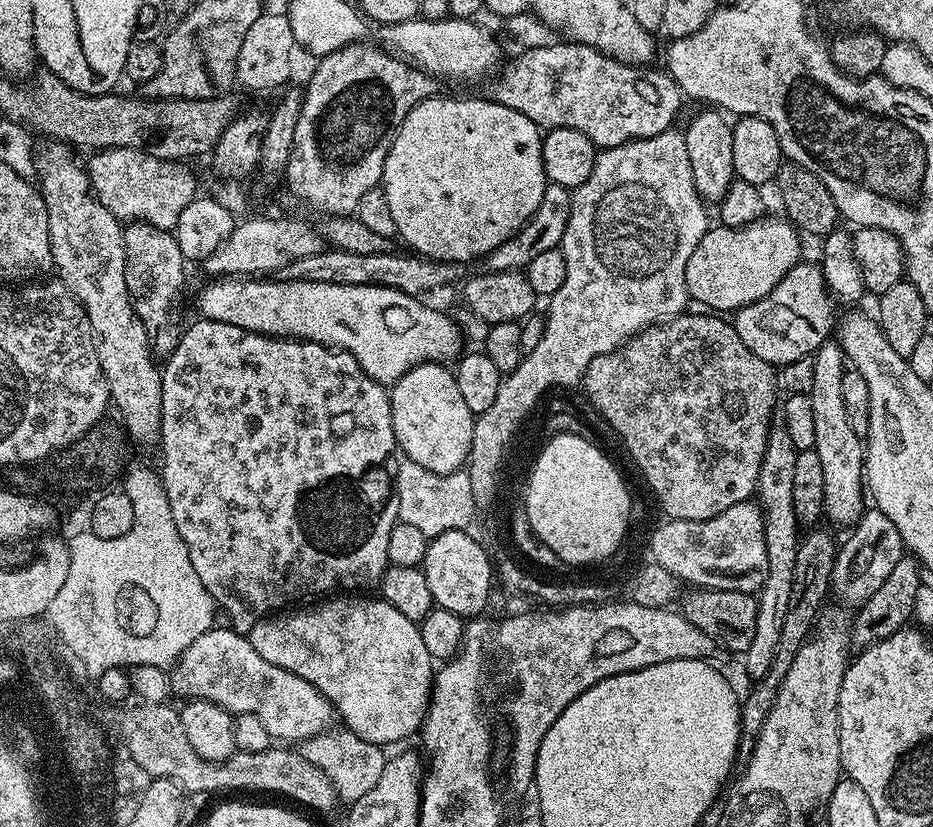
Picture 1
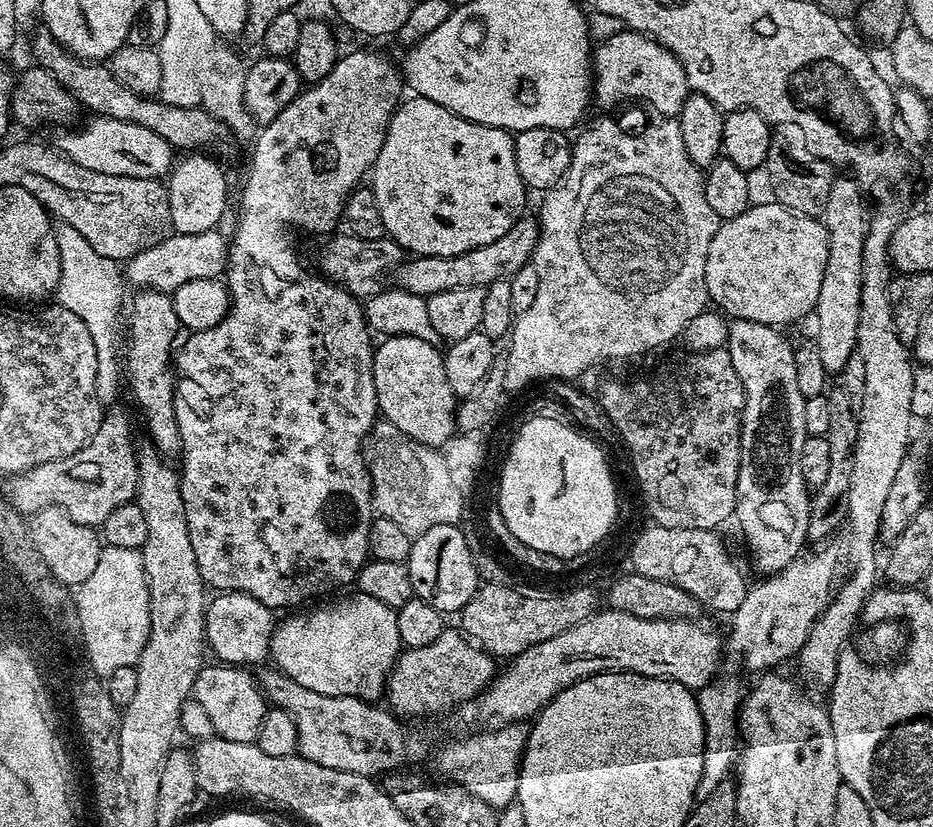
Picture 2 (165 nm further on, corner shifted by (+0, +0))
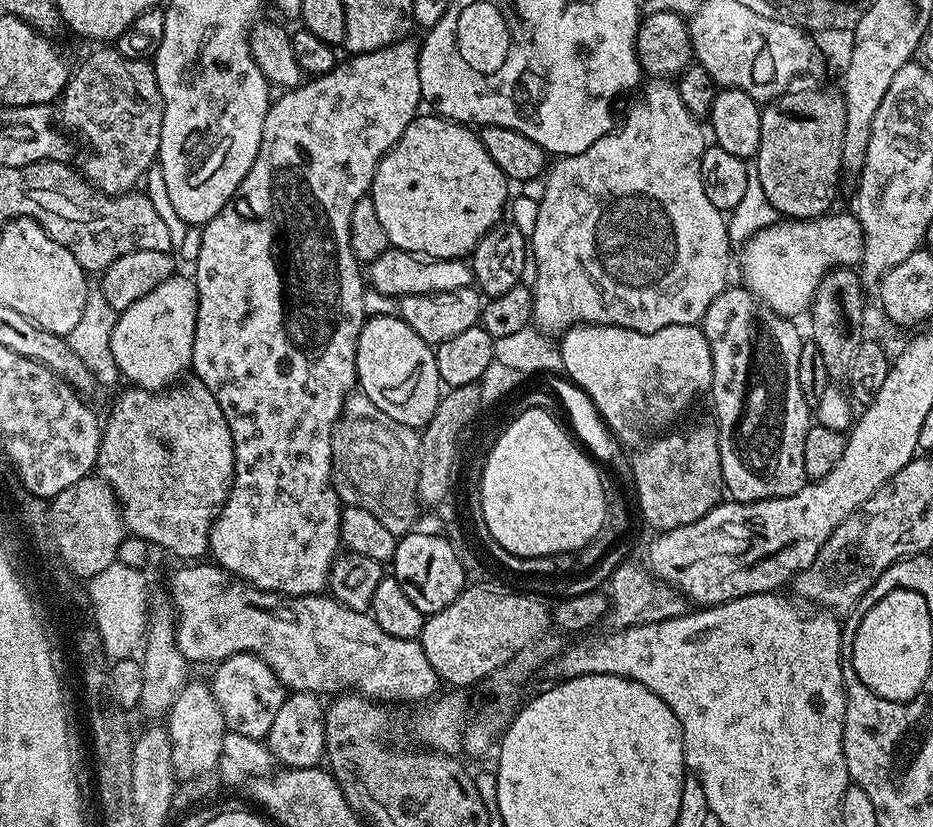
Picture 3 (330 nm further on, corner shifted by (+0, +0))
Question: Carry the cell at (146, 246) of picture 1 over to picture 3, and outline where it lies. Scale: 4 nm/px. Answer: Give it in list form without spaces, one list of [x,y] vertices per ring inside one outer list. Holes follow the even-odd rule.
[[[188,379],[163,390],[125,387],[125,392],[113,402],[108,420],[106,416],[103,421],[96,468],[120,503],[124,527],[131,535],[141,536],[149,545],[181,556],[184,559],[181,561],[196,562],[209,555],[212,523],[232,489],[234,442],[218,398],[206,390],[201,380]]]

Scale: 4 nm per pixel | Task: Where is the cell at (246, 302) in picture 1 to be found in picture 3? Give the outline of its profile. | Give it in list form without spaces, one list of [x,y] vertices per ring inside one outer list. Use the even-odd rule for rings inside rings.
[[[173,274],[166,278],[166,282],[154,286],[150,294],[138,298],[138,302],[117,315],[110,335],[110,348],[119,375],[128,379],[129,385],[138,388],[163,390],[175,385],[190,368],[197,318],[198,294],[189,277],[187,280],[180,274]]]

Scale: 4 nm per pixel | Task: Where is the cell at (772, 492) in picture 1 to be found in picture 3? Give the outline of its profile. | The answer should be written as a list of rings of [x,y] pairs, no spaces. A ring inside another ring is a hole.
[[[729,286],[725,288],[714,302],[710,302],[710,310],[706,310],[702,327],[706,338],[710,342],[710,354],[712,355],[712,386],[710,397],[716,407],[717,420],[714,421],[718,446],[720,447],[720,465],[722,466],[722,478],[727,495],[736,502],[750,500],[768,500],[771,496],[789,496],[806,483],[804,467],[802,466],[802,446],[806,443],[806,434],[810,427],[810,409],[806,398],[802,398],[802,386],[798,386],[798,358],[802,354],[802,346],[805,341],[800,337],[800,332],[795,328],[793,321],[786,316],[780,316],[774,310],[767,308],[754,293],[743,286]]]

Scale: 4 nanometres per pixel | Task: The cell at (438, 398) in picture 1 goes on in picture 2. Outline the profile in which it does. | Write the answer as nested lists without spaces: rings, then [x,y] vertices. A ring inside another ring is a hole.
[[[389,335],[375,345],[372,353],[374,390],[379,415],[394,426],[398,426],[402,434],[423,444],[429,444],[432,448],[446,445],[458,428],[456,423],[458,398],[450,390],[450,382],[446,382],[444,358],[441,349],[436,348],[438,347],[435,343],[423,341],[422,338]]]

